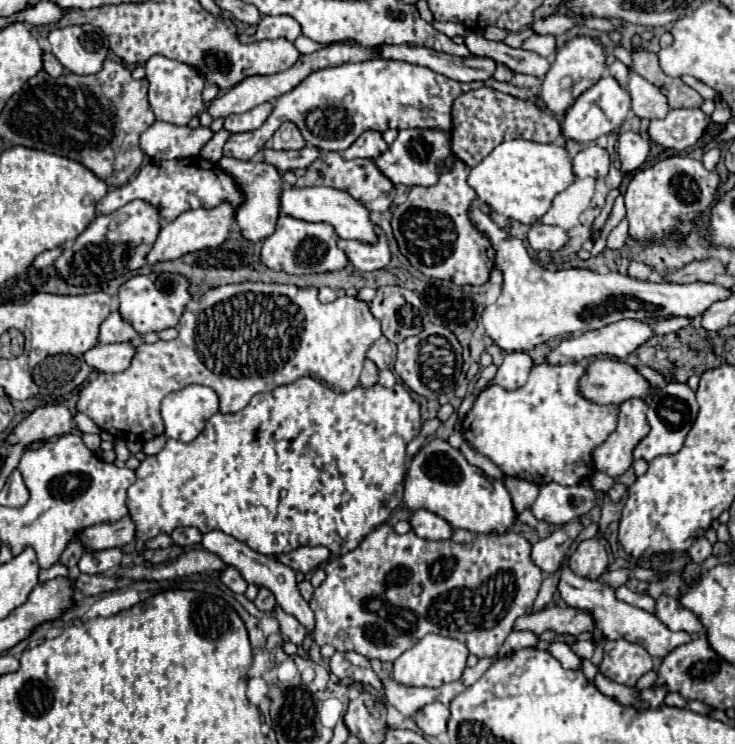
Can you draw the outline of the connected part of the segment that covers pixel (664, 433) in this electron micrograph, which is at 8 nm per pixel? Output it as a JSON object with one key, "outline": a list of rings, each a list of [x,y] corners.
{"outline":[[[667,383],[651,401],[649,411],[647,411],[647,419],[651,425],[651,431],[647,437],[643,437],[639,441],[639,445],[633,451],[633,459],[645,459],[645,461],[653,461],[659,455],[673,455],[683,447],[685,435],[691,429],[691,423],[695,423],[697,417],[697,401],[695,401],[695,393],[689,389],[687,383]]]}

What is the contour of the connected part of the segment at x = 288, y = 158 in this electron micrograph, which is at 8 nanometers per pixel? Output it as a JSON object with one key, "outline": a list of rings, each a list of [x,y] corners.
{"outline":[[[307,145],[299,151],[277,151],[271,147],[261,149],[263,161],[277,167],[279,171],[295,171],[295,169],[307,169],[309,163],[313,163],[319,155],[319,149],[313,145]]]}

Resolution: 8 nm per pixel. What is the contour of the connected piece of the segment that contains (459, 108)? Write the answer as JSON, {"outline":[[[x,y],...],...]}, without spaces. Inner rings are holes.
{"outline":[[[481,87],[457,97],[451,115],[453,115],[453,129],[451,129],[453,155],[463,159],[469,167],[475,167],[503,141],[527,139],[535,143],[553,143],[561,135],[557,119],[553,119],[547,111],[541,111],[539,107],[535,107],[525,99],[499,93],[491,87]]]}

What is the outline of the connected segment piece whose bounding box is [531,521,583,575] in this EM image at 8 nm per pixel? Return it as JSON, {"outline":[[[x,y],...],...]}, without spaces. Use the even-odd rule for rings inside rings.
{"outline":[[[571,521],[559,529],[555,529],[547,539],[541,539],[533,545],[531,559],[545,573],[551,575],[561,567],[561,559],[569,551],[569,545],[579,535],[583,525],[579,521]]]}

